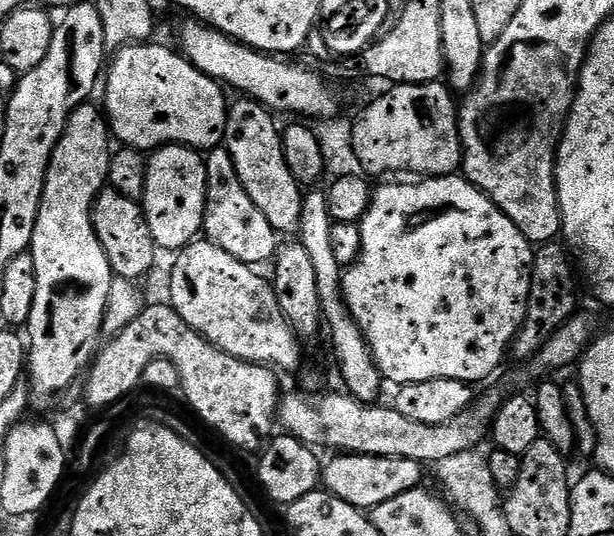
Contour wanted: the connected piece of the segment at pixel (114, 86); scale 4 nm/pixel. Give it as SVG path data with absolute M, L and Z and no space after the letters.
M150 41L122 47L112 56L103 83L103 111L118 144L149 153L170 145L212 149L224 140L229 107L222 84L173 51Z

